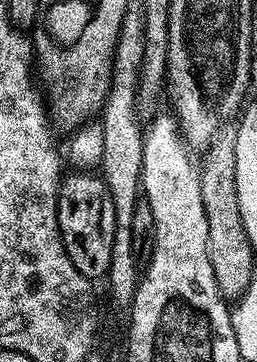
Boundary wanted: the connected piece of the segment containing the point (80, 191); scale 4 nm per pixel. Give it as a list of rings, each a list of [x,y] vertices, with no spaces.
[[[72,171],[65,176],[60,183],[60,193],[56,196],[56,214],[58,215],[58,227],[60,238],[66,247],[66,255],[70,255],[70,263],[78,267],[82,276],[89,279],[107,278],[110,267],[111,251],[114,246],[115,227],[114,223],[114,199],[106,187],[103,176],[92,171]]]

